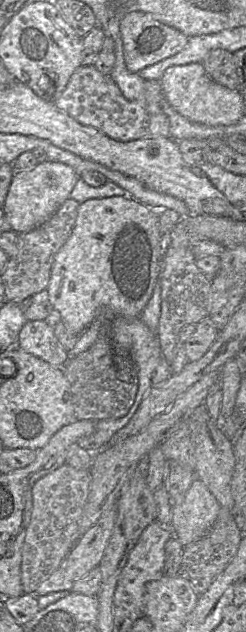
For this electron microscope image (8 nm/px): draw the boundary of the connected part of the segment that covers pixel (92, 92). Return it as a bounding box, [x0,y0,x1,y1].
[54,65,170,142]

